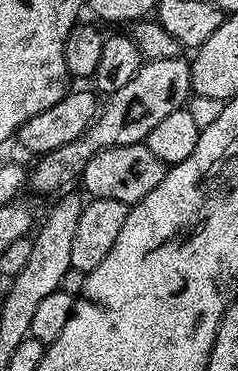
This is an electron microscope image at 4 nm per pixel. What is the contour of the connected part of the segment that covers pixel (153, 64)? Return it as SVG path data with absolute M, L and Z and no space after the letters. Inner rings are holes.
M186 59L146 61L137 74L133 74L133 78L121 86L121 90L110 93L108 100L111 101L102 105L94 124L84 136L69 142L69 146L61 146L61 150L46 152L34 161L35 169L29 172L29 188L35 192L54 194L70 189L67 187L82 177L89 158L113 146L144 143L149 130L154 130L168 114L184 107L191 95L191 65Z

